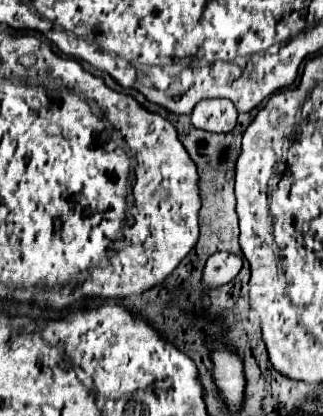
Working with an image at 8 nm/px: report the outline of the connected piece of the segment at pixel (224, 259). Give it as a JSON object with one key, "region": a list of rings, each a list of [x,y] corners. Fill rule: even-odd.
{"region":[[[215,253],[207,259],[205,269],[203,269],[203,277],[201,277],[201,285],[203,291],[213,291],[217,287],[227,285],[241,269],[241,259],[231,255],[231,253]]]}

